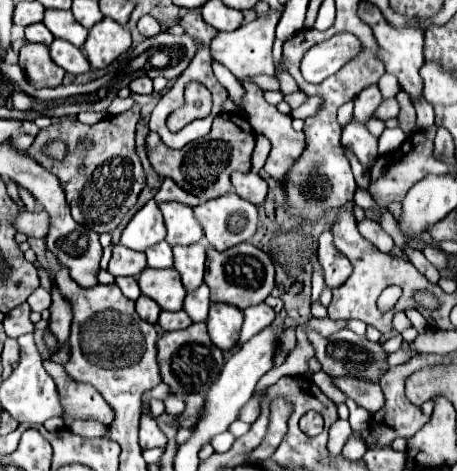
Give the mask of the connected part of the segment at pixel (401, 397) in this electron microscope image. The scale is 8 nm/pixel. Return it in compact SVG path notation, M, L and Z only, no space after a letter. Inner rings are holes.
M412 359L410 363L392 367L380 379L380 385L384 387L384 397L386 397L384 409L380 413L382 413L382 423L388 429L386 431L376 431L378 441L374 445L368 445L368 449L388 447L396 437L410 439L430 421L430 415L424 415L424 411L420 407L416 407L414 403L410 403L410 399L404 393L406 379L414 371L420 371L420 369L428 367L428 365L430 365L430 361Z

